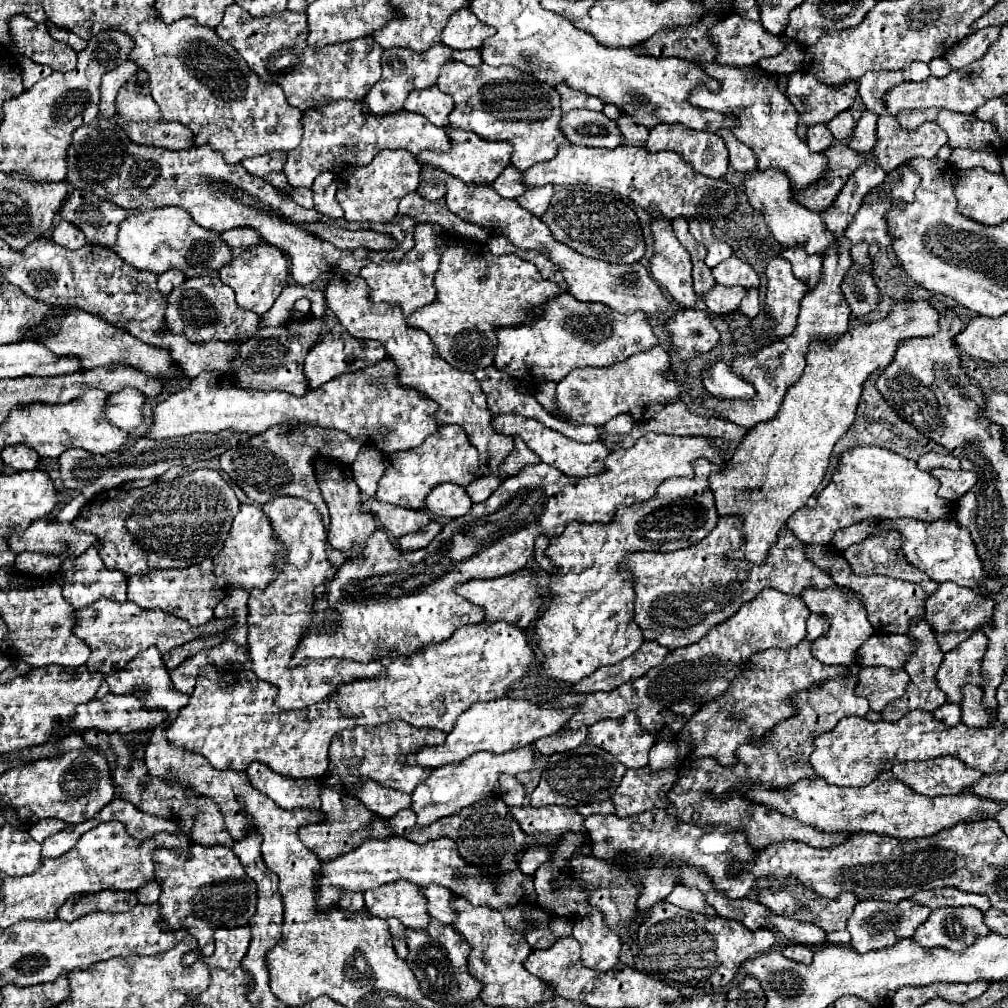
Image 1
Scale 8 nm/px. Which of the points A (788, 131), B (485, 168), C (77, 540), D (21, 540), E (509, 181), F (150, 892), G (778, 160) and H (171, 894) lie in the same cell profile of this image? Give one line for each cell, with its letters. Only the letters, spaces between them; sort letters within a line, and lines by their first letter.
A G
B
C D
E
F
H

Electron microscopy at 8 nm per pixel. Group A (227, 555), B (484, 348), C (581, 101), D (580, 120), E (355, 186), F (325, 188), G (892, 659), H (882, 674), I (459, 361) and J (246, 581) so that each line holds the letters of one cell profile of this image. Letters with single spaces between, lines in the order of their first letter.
A J
B I
C
D
E
F
G
H

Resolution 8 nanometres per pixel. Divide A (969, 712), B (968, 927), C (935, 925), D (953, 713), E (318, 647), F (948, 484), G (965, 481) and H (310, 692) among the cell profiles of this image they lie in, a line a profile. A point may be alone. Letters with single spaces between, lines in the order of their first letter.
A
B C
D
E
F G
H

